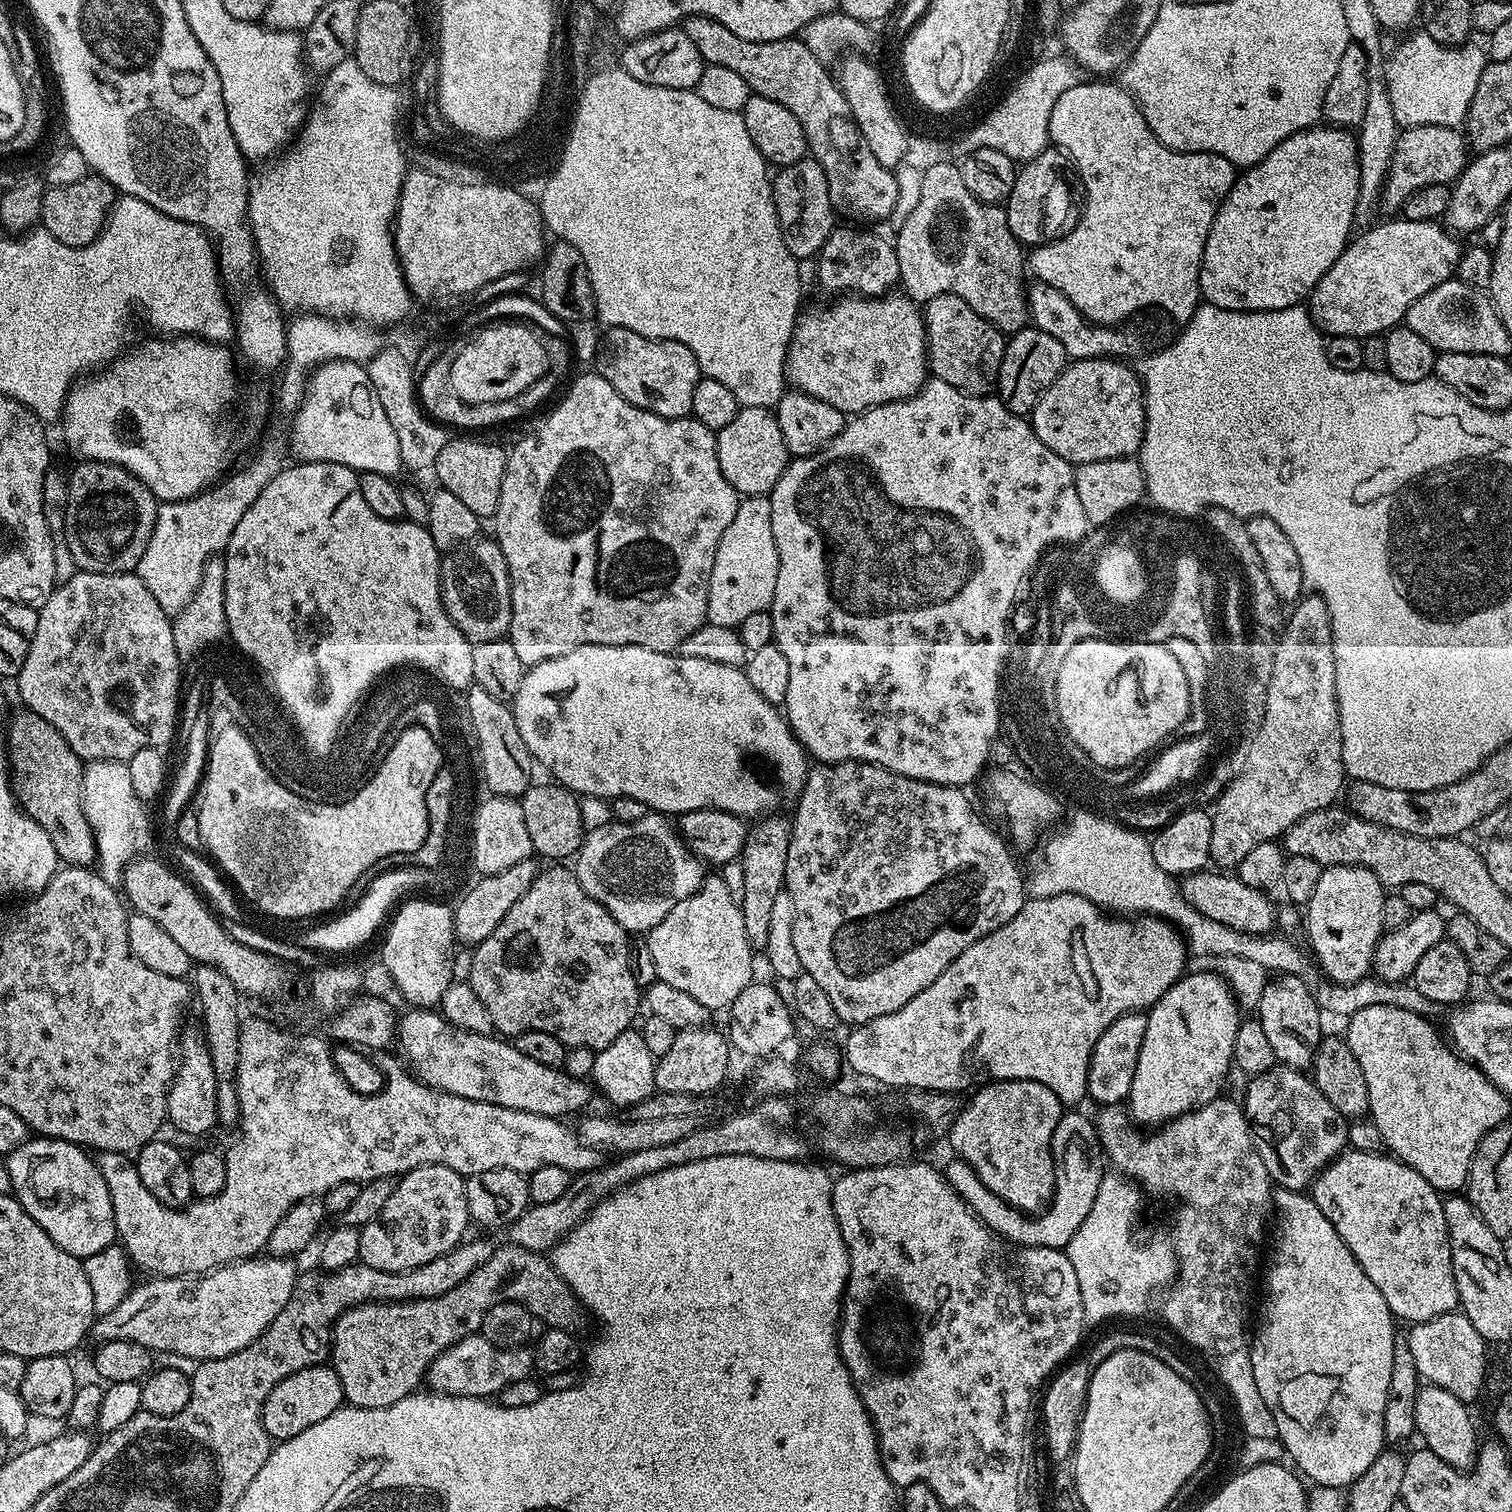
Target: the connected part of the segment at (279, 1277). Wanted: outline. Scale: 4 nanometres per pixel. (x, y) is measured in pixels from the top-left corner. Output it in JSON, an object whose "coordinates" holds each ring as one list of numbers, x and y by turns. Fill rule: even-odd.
{"coordinates":[[264,1254,259,1258,227,1264,211,1274,148,1278,145,1284,137,1283,126,1294,126,1298,122,1298,122,1302,110,1310,110,1314,96,1317,90,1333,91,1339,96,1339,96,1342,129,1340,152,1349,156,1354,182,1354,198,1362,226,1358,250,1346,250,1342,258,1339,268,1329,270,1322,278,1318,286,1302,290,1302,298,1287,298,1271,294,1261,292,1258]]}

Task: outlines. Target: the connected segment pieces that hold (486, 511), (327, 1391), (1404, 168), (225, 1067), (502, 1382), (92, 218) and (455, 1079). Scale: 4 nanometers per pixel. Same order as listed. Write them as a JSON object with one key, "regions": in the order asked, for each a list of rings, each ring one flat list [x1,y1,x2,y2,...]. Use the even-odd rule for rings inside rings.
{"regions":[[[449,439,446,446,436,459,434,475,437,476,439,487,450,490,459,500,474,510,481,518,495,517,498,510,498,498,502,494,502,478,506,474,508,452,496,444,487,444,484,440]],[[327,1363,315,1364,282,1378,282,1382,270,1390,262,1410,262,1422,266,1434,273,1441,289,1440,294,1438,294,1434,302,1434,302,1430,310,1430,310,1426,322,1422,322,1418,330,1418,330,1414,334,1414,334,1410,344,1403,344,1391,342,1382,338,1382,338,1374]],[[1414,126,1405,128,1396,137,1396,149,1390,162,1388,177,1384,179,1382,208,1388,214,1396,214,1403,209,1406,198,1422,186,1435,184,1451,185,1470,161,1470,145,1460,128,1446,126]],[[201,964,191,973,194,985,194,996,200,999,200,1010,204,1014,202,1035,210,1050,210,1062,214,1062,214,1078,216,1079,216,1119,221,1125,239,1125,240,1098,236,1089,236,1071,238,1070,238,1054,240,1053,240,1000,242,993,226,978,226,974,209,964]],[[479,1334,462,1338,454,1346,450,1346,428,1367,426,1384,433,1393,441,1396,488,1396,484,1398,495,1397,497,1392,502,1390,502,1386,510,1386,510,1382,529,1379,533,1375,534,1365,532,1362,531,1351,527,1347,522,1348,499,1348,494,1346,486,1337]],[[89,174,72,185,49,187,42,198,39,223,43,231,58,238,58,242,71,248,81,248,100,237,108,221,108,213,112,211,117,199,118,193,109,180]],[[412,1008,398,1020,395,1039,400,1040,400,1052,408,1059,411,1075,421,1084,449,1092,458,1098,470,1098,474,1102,490,1102,494,1106,506,1106,510,1110,526,1110,539,1116,568,1118,571,1112,584,1108,594,1097,594,1088,588,1080,579,1080,566,1074,563,1068,542,1066,533,1062,517,1050,515,1043,495,1035,474,1034,448,1023,439,1011,426,1008]]]}

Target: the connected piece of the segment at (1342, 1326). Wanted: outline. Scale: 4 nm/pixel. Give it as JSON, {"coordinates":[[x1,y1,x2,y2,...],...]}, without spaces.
{"coordinates":[[1277,1187,1272,1193,1272,1202,1274,1205,1274,1228,1276,1224,1276,1241,1272,1244,1272,1257,1268,1260,1268,1269,1263,1269,1262,1280,1264,1276,1264,1317,1260,1320,1260,1329,1257,1330,1256,1336,1251,1341,1250,1356,1251,1366,1254,1371,1254,1382,1257,1383,1258,1394,1262,1394,1262,1400,1269,1406,1270,1412,1274,1415,1277,1439,1283,1445,1285,1453,1292,1458,1297,1466,1312,1480,1317,1487,1323,1488,1339,1488,1345,1489,1349,1487,1357,1478,1366,1472,1368,1466,1372,1465,1375,1458,1384,1450,1386,1441,1384,1438,1384,1416,1386,1406,1386,1394,1390,1386,1390,1371,1393,1366,1394,1342,1398,1335,1397,1325,1394,1323,1392,1311,1386,1306,1386,1298,1382,1298,1382,1294,1378,1294,1378,1286,1374,1286,1374,1282,1370,1282,1370,1278,1366,1278,1366,1270,1362,1270,1362,1266,1354,1258,1354,1254,1346,1246,1346,1242,1342,1242,1342,1238,1338,1234,1338,1230,1334,1230,1334,1226,1330,1222,1330,1218,1326,1218,1326,1214,1322,1214,1322,1210,1318,1210,1318,1206,1312,1201,1311,1195,1304,1192,1292,1192,1289,1188]]}

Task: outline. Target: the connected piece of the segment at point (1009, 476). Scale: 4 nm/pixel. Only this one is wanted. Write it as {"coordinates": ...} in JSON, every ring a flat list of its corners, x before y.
{"coordinates":[[935,378,929,379,915,396,867,408,864,412,853,415,845,423,844,429,826,447,809,456,795,457,789,463,782,478,778,478,778,482,770,493,772,501,770,522,774,530,774,542,778,546,778,582,774,582,774,598,770,605,773,620,772,638,778,650,782,650,782,655,786,657,786,662,790,666,790,683,786,689,786,702,782,706,782,712,788,721,789,728,796,733,798,742,813,761,822,764,841,764,847,760,857,760,859,764,880,764,894,774,902,774,906,778,925,780,935,784,945,784,951,788,964,788,971,780,982,776,988,767,990,746,997,743,998,733,1002,728,1000,722,1001,681,1005,661,1010,651,1010,640,1008,644,1010,621,1013,619,1013,609,1018,603,1018,597,1026,581,1032,576,1033,569,1040,563,1042,555,1049,550,1050,546,1072,545,1090,532,1088,519,1082,510,1082,501,1079,500,1078,490,1074,486,1075,477,1073,465,1063,460,1058,454,1054,454,1054,450,1050,450,1050,446,1046,446,1046,442,1042,442,1038,434,1034,434,1031,423,1025,417,1015,416,995,395,971,396]]}

